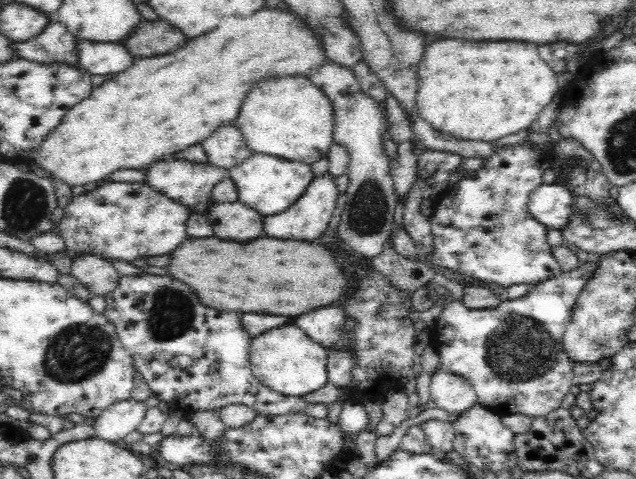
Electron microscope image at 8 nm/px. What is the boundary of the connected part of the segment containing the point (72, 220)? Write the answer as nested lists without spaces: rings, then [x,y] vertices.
[[[104,181],[94,191],[73,197],[56,220],[66,249],[80,254],[132,261],[140,257],[168,255],[186,239],[186,220],[191,210],[159,195],[144,182]]]

